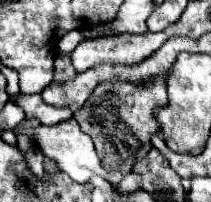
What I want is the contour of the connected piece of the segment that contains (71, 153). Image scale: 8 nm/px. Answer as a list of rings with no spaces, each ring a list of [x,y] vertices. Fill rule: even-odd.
[[[68,119],[68,121],[62,121],[62,123],[56,123],[56,125],[40,125],[36,129],[20,129],[22,135],[34,139],[38,143],[38,147],[44,151],[44,155],[48,159],[52,159],[60,171],[68,173],[74,181],[78,183],[84,183],[88,181],[92,175],[100,175],[100,177],[106,177],[106,171],[102,167],[102,163],[98,161],[98,155],[96,155],[96,149],[94,149],[94,143],[90,141],[90,137],[86,133],[80,131],[80,125],[76,123],[76,119]]]

